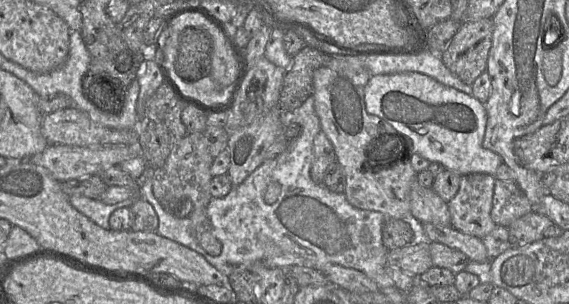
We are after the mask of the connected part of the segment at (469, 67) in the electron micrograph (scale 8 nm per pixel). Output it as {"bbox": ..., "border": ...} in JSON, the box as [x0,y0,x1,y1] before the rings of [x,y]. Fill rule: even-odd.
{"bbox":[441,18,493,86],"border":[[[493,18],[465,21],[441,55],[445,66],[469,86],[486,72],[493,29]]]}

